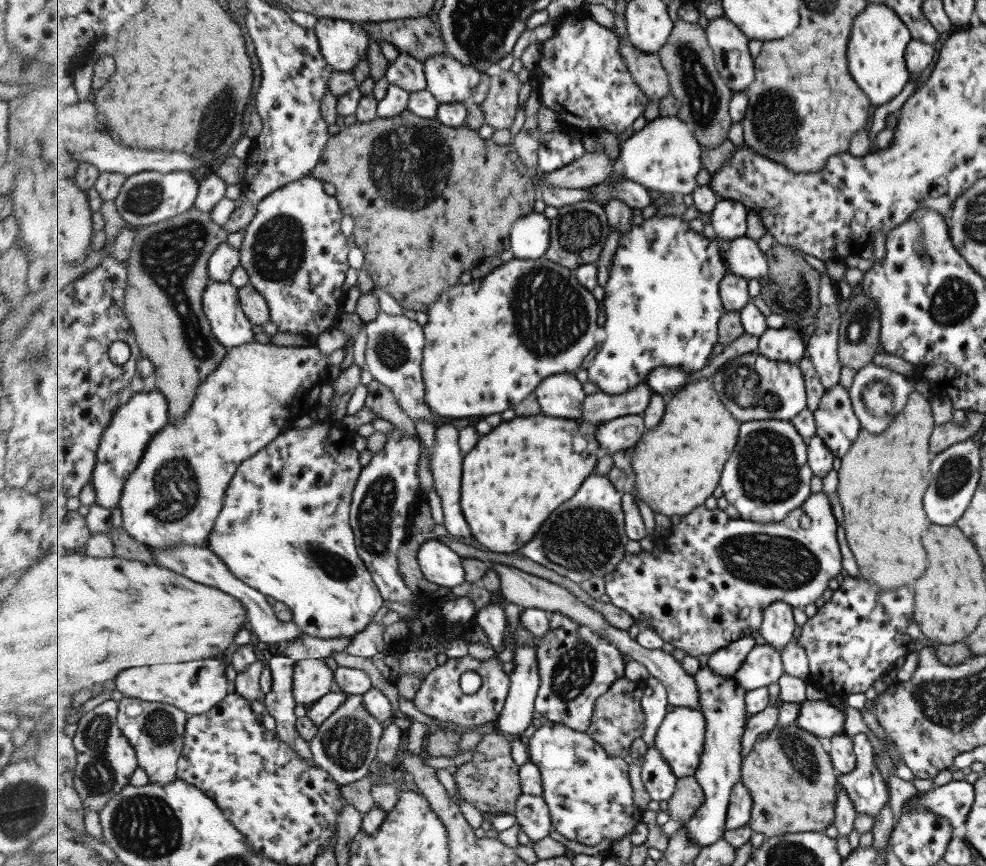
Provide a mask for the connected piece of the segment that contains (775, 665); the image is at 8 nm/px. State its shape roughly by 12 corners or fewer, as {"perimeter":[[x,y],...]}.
{"perimeter":[[753,647],[736,677],[752,691],[778,683],[781,651]]}

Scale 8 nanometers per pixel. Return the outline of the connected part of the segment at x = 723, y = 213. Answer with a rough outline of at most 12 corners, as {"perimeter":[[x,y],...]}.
{"perimeter":[[721,200],[710,214],[717,238],[745,236],[750,209]]}

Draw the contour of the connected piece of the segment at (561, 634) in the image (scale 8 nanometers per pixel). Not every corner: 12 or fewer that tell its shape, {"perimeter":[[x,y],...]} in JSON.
{"perimeter":[[561,611],[537,638],[543,720],[589,732],[625,653]]}

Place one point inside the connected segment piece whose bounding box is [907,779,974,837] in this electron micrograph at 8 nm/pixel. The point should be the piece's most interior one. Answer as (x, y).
(952, 801)

